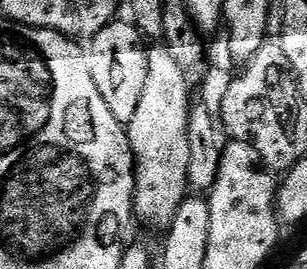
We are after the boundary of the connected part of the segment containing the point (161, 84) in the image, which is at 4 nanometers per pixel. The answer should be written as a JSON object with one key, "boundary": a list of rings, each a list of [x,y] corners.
{"boundary":[[[165,46],[151,47],[148,82],[128,125],[130,149],[134,155],[134,214],[146,224],[169,225],[188,196],[189,116],[192,84]]]}

